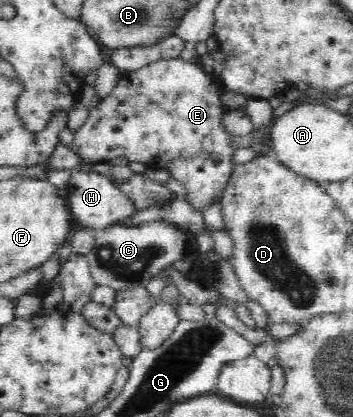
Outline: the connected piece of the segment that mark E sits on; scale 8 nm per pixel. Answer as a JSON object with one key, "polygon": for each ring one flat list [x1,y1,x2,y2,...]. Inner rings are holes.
{"polygon":[[182,58,171,59,171,60,158,60,150,62,145,67,141,67,136,71,131,72,122,72,118,83,112,87,110,95,106,97,101,97,98,99,96,105,88,107,88,117,84,121,82,127,78,127,74,131,74,139,70,143,70,149,88,164,100,163,102,161,109,161,118,157,123,157,129,160,130,162,134,161,137,163,154,165,161,170,164,170,164,180,174,179,180,183,180,187,186,187,186,199,188,203,192,206,192,210,196,213,206,213,210,205,214,205,218,201,218,195,223,193,226,189,227,183,234,172,234,153,238,151,239,146,237,145,237,137,234,133,231,133,225,127,224,122,222,122,222,101,220,101,220,89,218,89,218,81,214,79,214,75,210,77,208,73,204,73,198,65,194,63,189,63,188,61,182,60]]}

